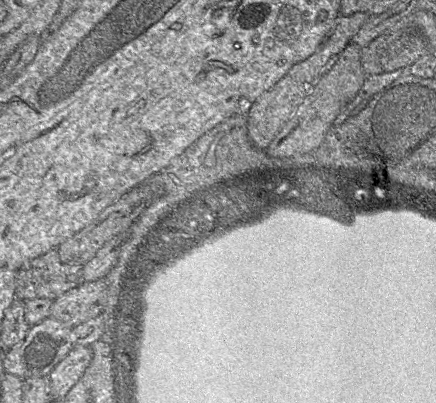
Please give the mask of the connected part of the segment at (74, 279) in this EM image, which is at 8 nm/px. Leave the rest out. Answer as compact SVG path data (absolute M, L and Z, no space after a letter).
M52 248L16 271L16 298L56 300L83 282L83 266L63 263L58 249Z

